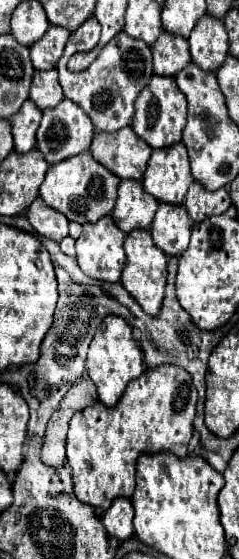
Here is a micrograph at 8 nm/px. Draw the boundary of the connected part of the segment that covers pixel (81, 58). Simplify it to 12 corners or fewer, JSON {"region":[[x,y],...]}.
{"region":[[100,51],[76,53],[68,63],[70,71],[84,71]]}

